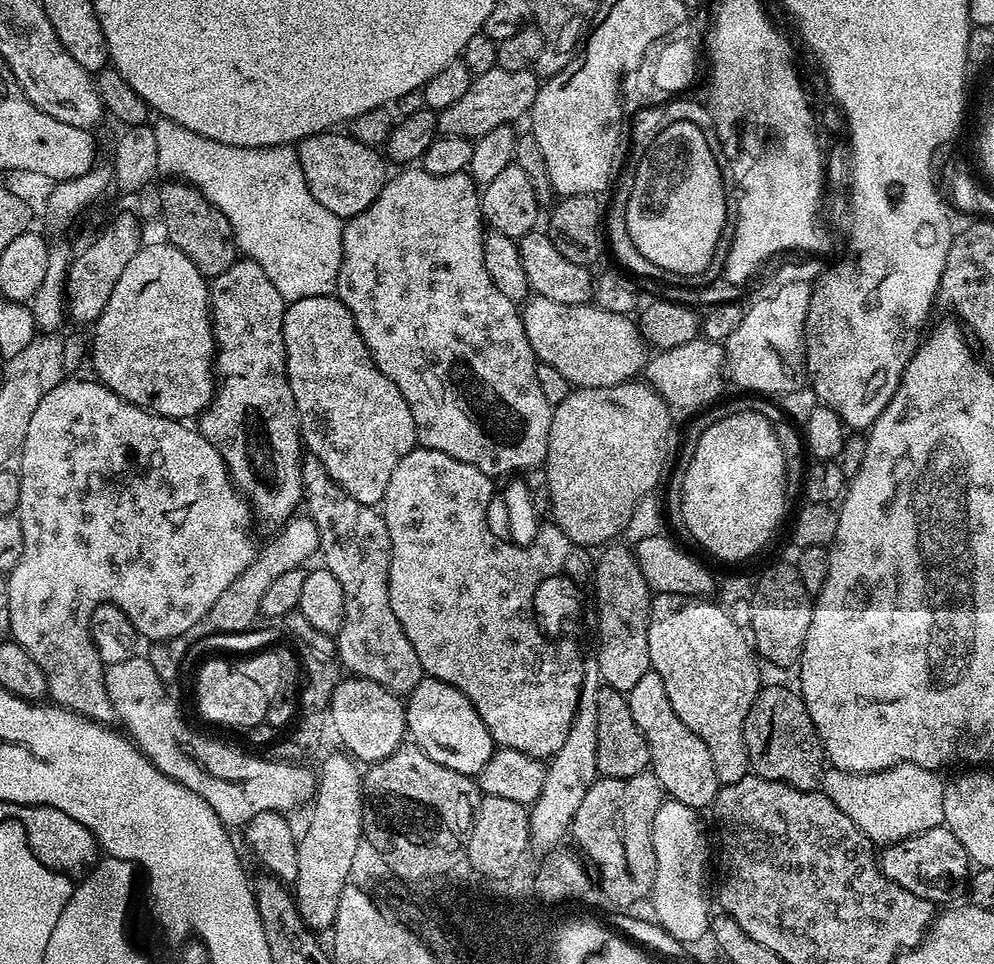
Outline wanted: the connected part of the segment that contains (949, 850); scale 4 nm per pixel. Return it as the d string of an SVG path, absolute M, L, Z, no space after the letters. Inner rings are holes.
M945 826L931 828L889 844L879 853L878 859L883 876L890 878L890 882L898 882L902 890L918 894L918 898L952 902L955 896L964 896L969 887L970 859L962 843Z

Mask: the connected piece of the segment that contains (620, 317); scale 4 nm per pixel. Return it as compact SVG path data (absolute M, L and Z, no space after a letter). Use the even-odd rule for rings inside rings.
M537 295L523 301L522 315L526 338L530 338L537 361L554 366L576 388L627 384L645 371L650 359L649 345L631 315L612 313L592 302L563 304Z

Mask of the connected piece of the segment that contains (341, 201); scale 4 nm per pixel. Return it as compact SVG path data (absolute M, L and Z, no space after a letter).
M340 130L319 132L301 140L296 153L310 194L314 194L330 214L341 218L362 214L362 210L378 198L384 189L384 181L390 176L384 169L385 157L377 149L362 146L362 142Z

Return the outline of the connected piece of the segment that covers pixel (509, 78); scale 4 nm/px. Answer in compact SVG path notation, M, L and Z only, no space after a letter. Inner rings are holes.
M532 68L526 70L486 70L486 74L473 76L470 90L458 98L458 102L446 106L436 118L436 130L442 136L457 136L470 141L477 141L480 137L490 134L490 130L498 130L498 126L515 125L529 115L532 103L540 89L541 81Z

